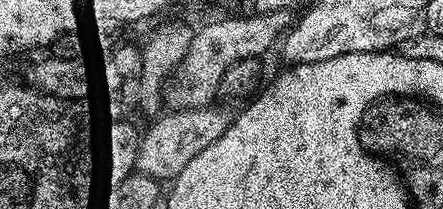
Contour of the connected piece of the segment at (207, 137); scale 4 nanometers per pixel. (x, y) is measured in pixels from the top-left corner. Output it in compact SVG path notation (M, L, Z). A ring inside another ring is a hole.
M211 104L202 108L177 109L156 121L141 139L139 155L142 156L138 168L145 175L161 182L176 178L186 168L191 158L196 158L202 150L212 145L225 133L232 121L227 110Z

